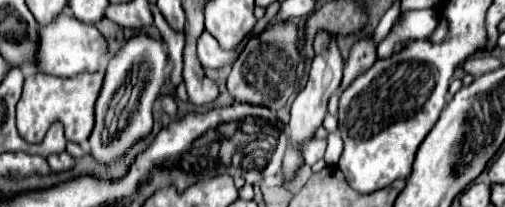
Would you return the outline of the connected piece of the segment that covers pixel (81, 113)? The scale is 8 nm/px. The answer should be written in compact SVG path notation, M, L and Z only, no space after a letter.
M98 70L94 74L84 72L72 78L56 78L42 72L28 74L24 82L22 98L18 102L18 114L16 114L20 136L28 144L38 144L42 142L44 134L54 124L54 120L60 120L66 128L66 138L70 142L84 144L94 128L94 104L100 96L104 74L106 74L104 70Z

